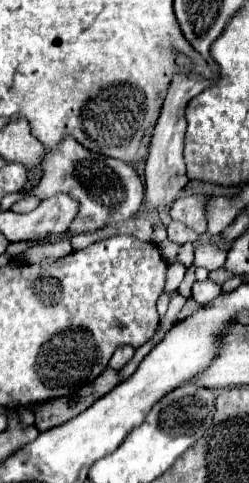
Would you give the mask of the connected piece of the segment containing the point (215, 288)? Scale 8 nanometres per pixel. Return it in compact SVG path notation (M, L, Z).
M210 280L194 282L194 286L192 286L192 296L194 296L196 302L202 302L202 304L212 302L214 298L220 296L220 286L214 284L214 282L210 282Z

